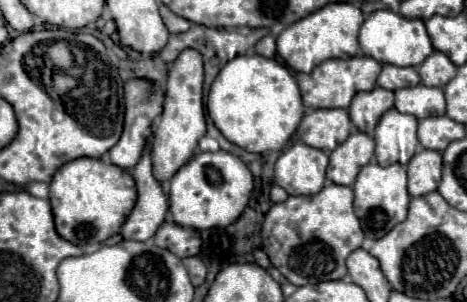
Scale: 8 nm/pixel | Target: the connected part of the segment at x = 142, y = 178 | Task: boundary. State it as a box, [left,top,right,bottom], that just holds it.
[120,145,168,241]

